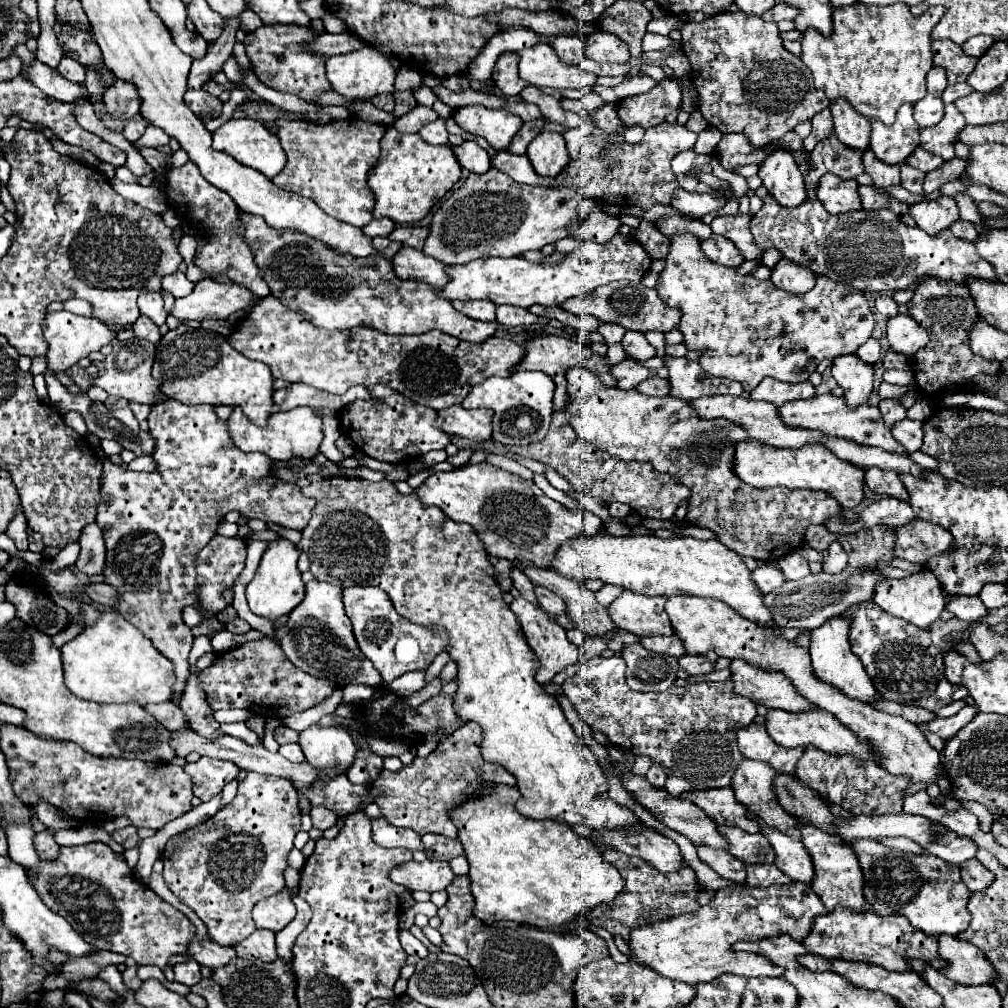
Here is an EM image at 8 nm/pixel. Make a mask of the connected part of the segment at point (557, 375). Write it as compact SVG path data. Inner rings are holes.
M544 336L544 338L534 338L530 342L526 342L526 358L520 362L515 368L522 371L540 371L548 376L552 376L554 384L556 384L556 394L564 394L568 390L568 382L566 382L566 370L572 366L584 366L588 370L594 370L598 376L610 376L610 368L606 364L604 356L594 354L588 346L568 340L568 338L556 338L556 336Z

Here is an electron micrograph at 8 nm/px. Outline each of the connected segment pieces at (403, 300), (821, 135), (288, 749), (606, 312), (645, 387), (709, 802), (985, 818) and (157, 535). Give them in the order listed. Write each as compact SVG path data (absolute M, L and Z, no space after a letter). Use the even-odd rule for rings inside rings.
M242 214L246 226L244 238L254 250L254 260L262 270L262 278L270 286L274 298L298 310L320 328L346 330L354 326L370 326L384 334L424 334L438 328L458 340L482 344L494 336L498 322L478 322L458 314L450 300L440 298L434 286L418 280L402 280L394 274L392 264L376 254L374 258L338 258L334 250L326 250L322 242L314 242L304 234L274 230L252 214Z
M826 108L826 110L822 110L820 114L814 116L814 120L812 120L812 132L810 132L808 138L804 138L804 146L808 150L812 150L820 140L832 136L832 132L834 132L832 130L832 114Z
M284 744L284 746L280 746L280 754L290 762L304 762L304 754L300 750L300 744Z
M610 282L606 286L600 286L598 290L590 294L580 294L562 304L564 310L570 310L574 314L592 314L604 322L614 322L624 326L626 330L638 330L638 332L670 332L680 322L680 310L666 306L654 288L646 288L642 282Z
M652 374L644 382L640 382L636 386L636 390L646 394L646 396L668 396L670 394L670 382L666 378L660 378L658 374Z
M716 788L716 790L694 790L694 792L684 792L682 798L692 800L696 806L706 810L710 818L714 818L722 826L738 826L746 832L760 832L760 824L756 820L750 820L746 814L746 806L742 806L734 790L728 788Z
M962 802L962 804L964 804L966 808L972 808L972 812L978 816L978 820L980 820L980 824L982 824L982 830L988 832L990 826L992 826L992 814L990 814L990 810L988 810L986 806L978 804L978 802Z
M164 400L154 404L148 414L150 436L154 438L156 470L152 472L132 472L124 466L114 466L110 458L104 460L104 482L100 490L100 504L96 524L104 532L106 540L106 570L104 580L114 586L120 594L120 604L116 610L130 620L152 644L174 662L176 684L174 702L178 702L178 690L182 690L182 678L188 670L188 652L192 648L192 630L182 620L182 608L196 602L196 570L194 558L198 550L216 534L216 526L231 511L244 514L248 520L260 518L264 522L274 522L282 528L292 528L302 532L310 520L314 508L314 498L306 498L298 484L282 482L274 476L272 460L266 454L248 454L234 446L228 432L228 422L220 420L214 406L190 406L178 400Z

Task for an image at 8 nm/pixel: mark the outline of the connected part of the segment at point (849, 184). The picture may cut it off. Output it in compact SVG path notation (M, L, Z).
M834 174L822 176L822 182L818 184L818 200L830 214L862 210L858 196L858 182L856 180L842 182Z

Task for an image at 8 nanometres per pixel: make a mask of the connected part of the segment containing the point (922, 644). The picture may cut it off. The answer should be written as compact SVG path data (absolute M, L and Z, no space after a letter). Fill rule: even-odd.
M874 602L852 606L846 612L846 618L850 620L852 652L862 660L866 674L872 678L882 698L936 712L938 708L968 696L964 686L948 682L944 674L944 654L956 650L956 644L970 642L968 622L958 618L950 618L946 622L938 620L934 626L922 630L910 622L902 622L900 618L886 614Z

